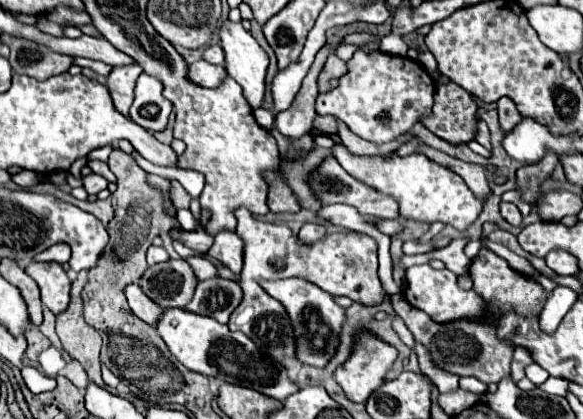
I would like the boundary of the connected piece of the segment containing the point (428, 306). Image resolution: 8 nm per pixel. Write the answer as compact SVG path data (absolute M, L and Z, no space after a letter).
M414 265L406 271L406 279L408 279L410 287L404 295L410 301L410 305L414 305L416 309L422 309L424 313L428 313L438 323L464 319L464 317L468 317L468 319L482 319L484 317L482 299L474 291L460 289L456 283L456 275L450 269L438 271L430 265Z

